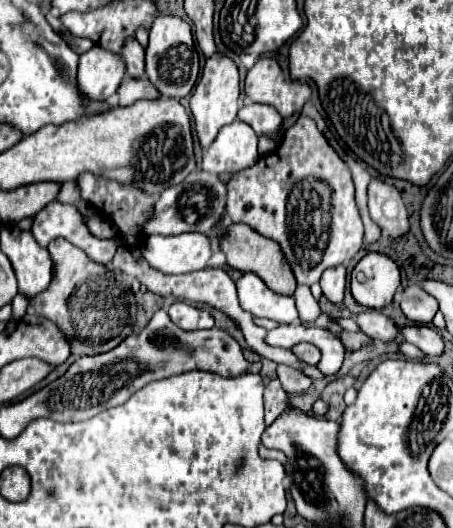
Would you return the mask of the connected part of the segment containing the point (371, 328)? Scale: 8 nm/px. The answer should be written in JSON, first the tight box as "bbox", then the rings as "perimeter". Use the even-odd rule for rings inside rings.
{"bbox":[355,310,397,340],"perimeter":[[[367,310],[355,316],[355,322],[359,330],[375,340],[395,340],[397,338],[397,328],[391,318],[377,310]]]}

